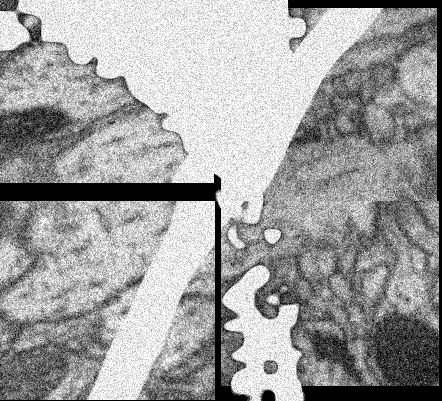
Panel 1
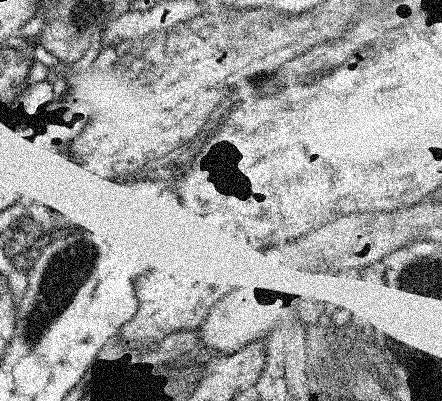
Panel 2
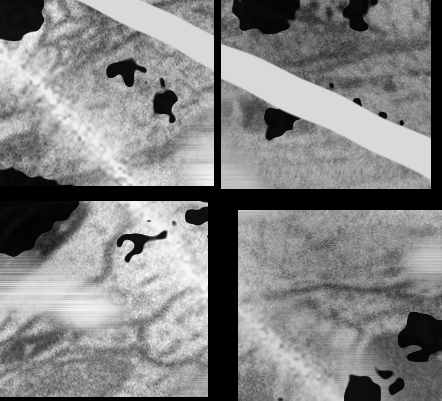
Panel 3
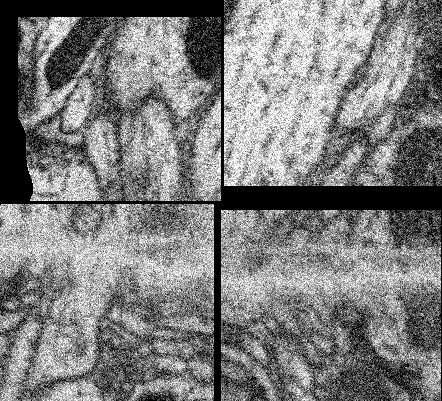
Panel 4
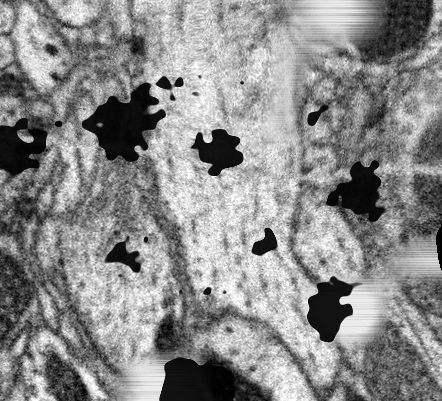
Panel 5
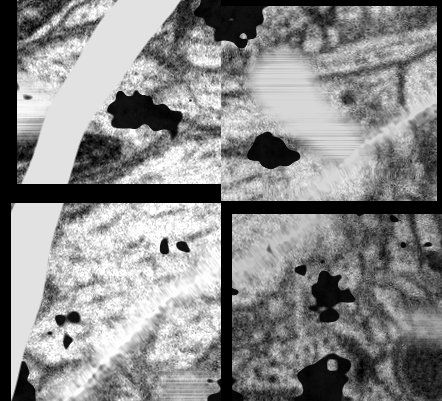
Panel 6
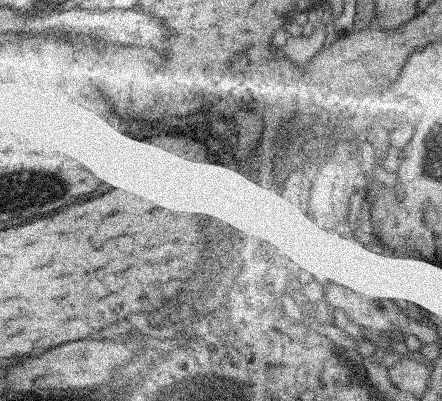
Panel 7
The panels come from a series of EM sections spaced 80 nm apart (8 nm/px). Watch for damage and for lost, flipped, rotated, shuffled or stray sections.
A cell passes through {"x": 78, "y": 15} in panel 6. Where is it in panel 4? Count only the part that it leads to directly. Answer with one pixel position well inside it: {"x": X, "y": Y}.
{"x": 74, "y": 115}

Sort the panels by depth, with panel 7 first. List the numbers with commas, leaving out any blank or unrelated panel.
7, 4, 6, 1, 5, 3, 2

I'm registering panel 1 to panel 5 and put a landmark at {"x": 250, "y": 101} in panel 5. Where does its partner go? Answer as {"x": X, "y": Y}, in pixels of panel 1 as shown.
{"x": 328, "y": 211}

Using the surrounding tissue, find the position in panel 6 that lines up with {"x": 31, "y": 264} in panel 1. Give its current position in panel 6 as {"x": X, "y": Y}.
{"x": 77, "y": 293}

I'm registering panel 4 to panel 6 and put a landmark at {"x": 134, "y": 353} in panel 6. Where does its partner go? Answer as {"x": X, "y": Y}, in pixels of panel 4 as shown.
{"x": 386, "y": 61}

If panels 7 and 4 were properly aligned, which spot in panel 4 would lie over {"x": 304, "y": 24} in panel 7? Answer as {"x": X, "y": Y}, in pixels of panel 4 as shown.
{"x": 31, "y": 278}

